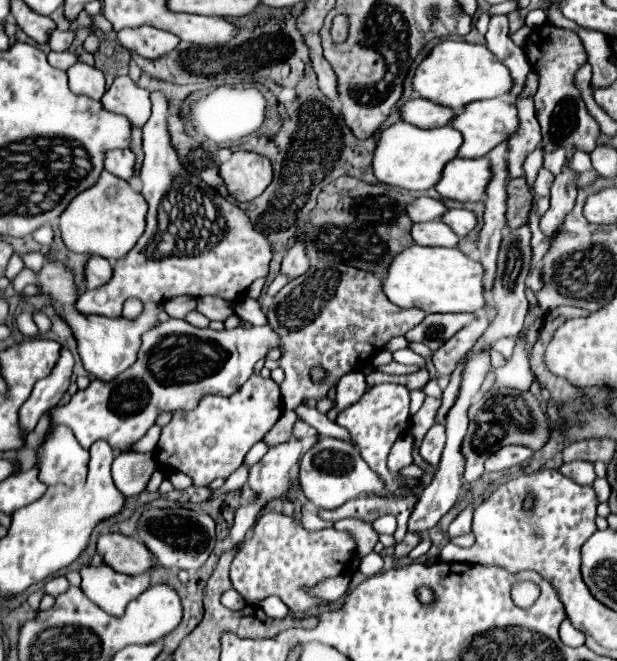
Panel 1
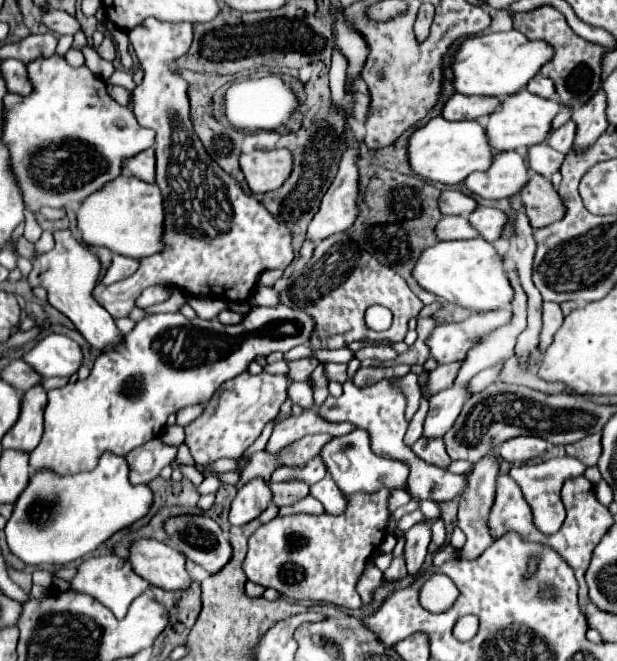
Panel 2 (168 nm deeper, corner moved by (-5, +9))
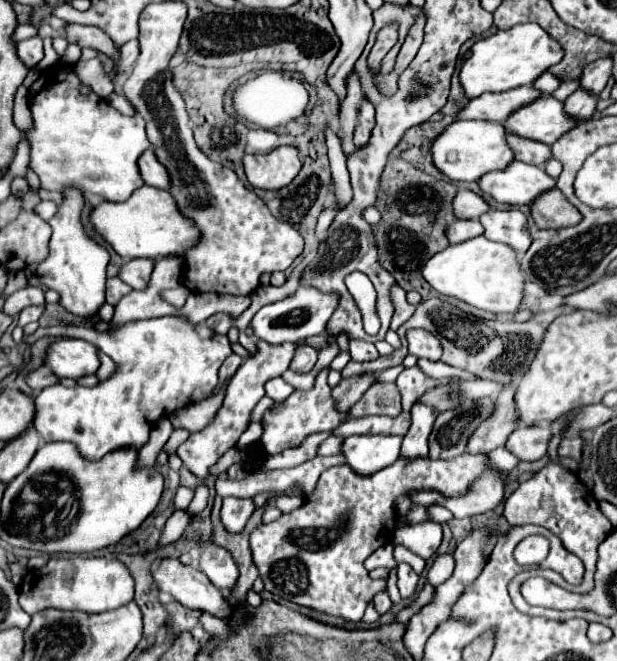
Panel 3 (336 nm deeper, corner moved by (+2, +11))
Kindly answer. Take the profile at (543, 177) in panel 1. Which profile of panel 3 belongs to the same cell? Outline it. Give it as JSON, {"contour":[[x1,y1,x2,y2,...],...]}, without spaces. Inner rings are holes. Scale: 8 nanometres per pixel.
{"contour":[[507,135,507,143,509,143,517,161,537,165,537,167,545,167,545,163,551,159,551,149,539,141]]}

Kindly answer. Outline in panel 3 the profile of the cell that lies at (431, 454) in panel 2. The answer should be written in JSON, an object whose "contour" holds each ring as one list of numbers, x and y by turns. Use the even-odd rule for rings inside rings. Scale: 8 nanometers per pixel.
{"contour":[[469,453,449,461,399,457,395,465,371,477,359,477,351,473,347,465,327,469,319,477,315,493,301,509,285,513,273,523,261,523,251,531,253,563,265,583,265,591,297,605,359,621,367,601,371,601,377,591,385,589,383,579,373,581,369,577,363,561,375,549,391,543,391,539,385,537,393,537,397,527,395,499,411,489,435,489,445,495,459,495,465,493,467,485,485,469,485,455]]}

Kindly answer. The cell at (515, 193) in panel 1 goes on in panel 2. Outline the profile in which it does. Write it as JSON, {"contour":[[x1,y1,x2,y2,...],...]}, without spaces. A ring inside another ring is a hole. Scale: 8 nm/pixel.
{"contour":[[538,173,530,177,530,183,522,191,522,199,526,203,526,215,530,219,530,225,536,229,556,223,566,213,558,191]]}

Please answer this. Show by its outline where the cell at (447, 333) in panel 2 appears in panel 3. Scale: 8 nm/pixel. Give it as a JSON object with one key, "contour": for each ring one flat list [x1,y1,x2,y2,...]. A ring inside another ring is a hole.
{"contour":[[411,329,407,331,407,341,409,341,409,353,415,357,425,357,429,361,439,361,441,359,441,341,423,329]]}

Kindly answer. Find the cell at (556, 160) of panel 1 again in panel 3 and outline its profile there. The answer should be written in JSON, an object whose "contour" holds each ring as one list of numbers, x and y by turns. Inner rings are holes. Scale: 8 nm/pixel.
{"contour":[[577,89,573,95,567,97,565,113,569,117,575,117,577,121,587,121,589,117,593,117,595,105,597,105,597,99,591,97,591,93,587,93,583,89]]}

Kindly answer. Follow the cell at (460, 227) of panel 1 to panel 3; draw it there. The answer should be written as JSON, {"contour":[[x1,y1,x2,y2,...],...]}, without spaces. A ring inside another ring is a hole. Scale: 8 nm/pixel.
{"contour":[[489,209,479,217,479,221,485,229,483,237,487,237,489,241,505,243,517,253,525,253,529,249,531,237,527,231,527,217,521,211]]}

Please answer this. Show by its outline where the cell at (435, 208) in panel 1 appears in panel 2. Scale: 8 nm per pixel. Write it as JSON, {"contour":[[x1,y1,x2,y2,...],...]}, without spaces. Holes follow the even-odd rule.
{"contour":[[454,189,442,191,442,197,440,197,442,215,464,215,464,217,468,217,476,207,478,207,478,203,470,195,464,195,464,193,454,191]]}

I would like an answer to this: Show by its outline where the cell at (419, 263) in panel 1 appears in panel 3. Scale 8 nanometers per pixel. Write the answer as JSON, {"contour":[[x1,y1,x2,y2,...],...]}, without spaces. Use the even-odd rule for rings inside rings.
{"contour":[[473,237,435,253,421,267,421,275,437,293,455,297,491,313,515,313,525,285,517,253,511,251,511,247,507,245,487,241,485,237]]}

